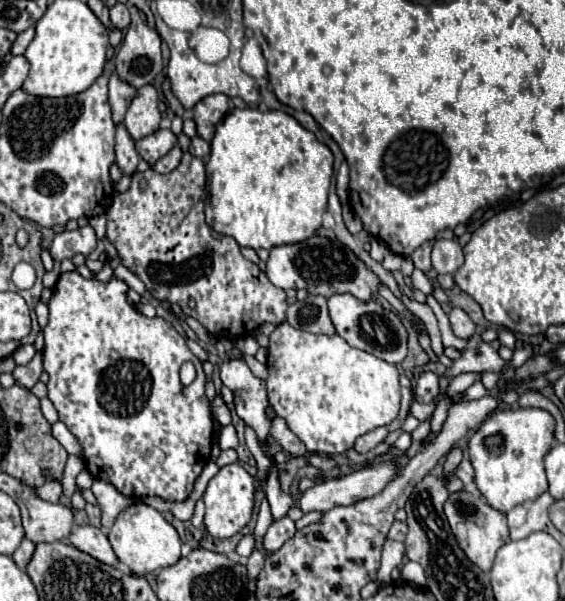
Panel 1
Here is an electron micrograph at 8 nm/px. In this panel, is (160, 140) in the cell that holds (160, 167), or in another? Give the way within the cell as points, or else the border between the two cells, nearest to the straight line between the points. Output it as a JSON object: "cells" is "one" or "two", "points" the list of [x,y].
{"cells":"two","points":[[152,166],[176,145]]}

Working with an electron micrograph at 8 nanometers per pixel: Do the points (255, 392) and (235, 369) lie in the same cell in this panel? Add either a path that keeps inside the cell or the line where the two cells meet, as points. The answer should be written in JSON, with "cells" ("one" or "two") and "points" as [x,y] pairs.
{"cells":"one","points":[[246,378]]}

